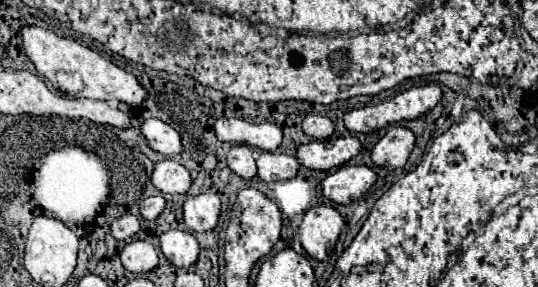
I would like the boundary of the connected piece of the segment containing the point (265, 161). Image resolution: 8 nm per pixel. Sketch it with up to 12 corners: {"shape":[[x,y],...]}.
{"shape":[[262,152],[258,176],[264,182],[290,180],[298,160],[290,154]]}

